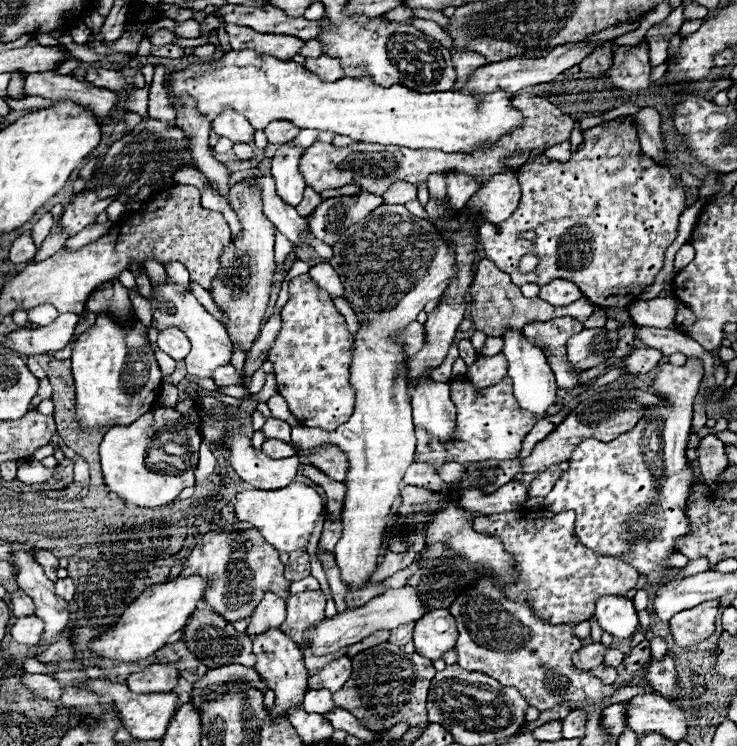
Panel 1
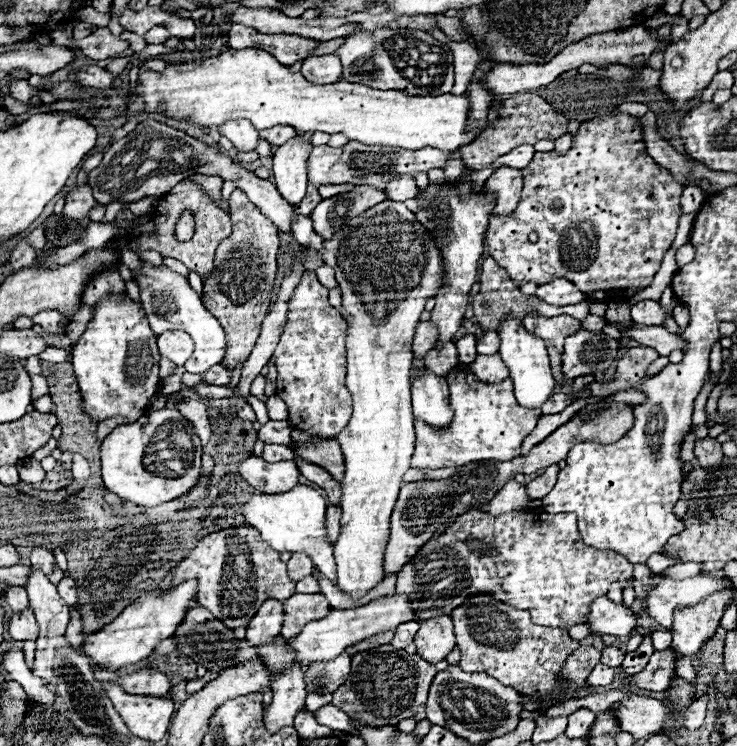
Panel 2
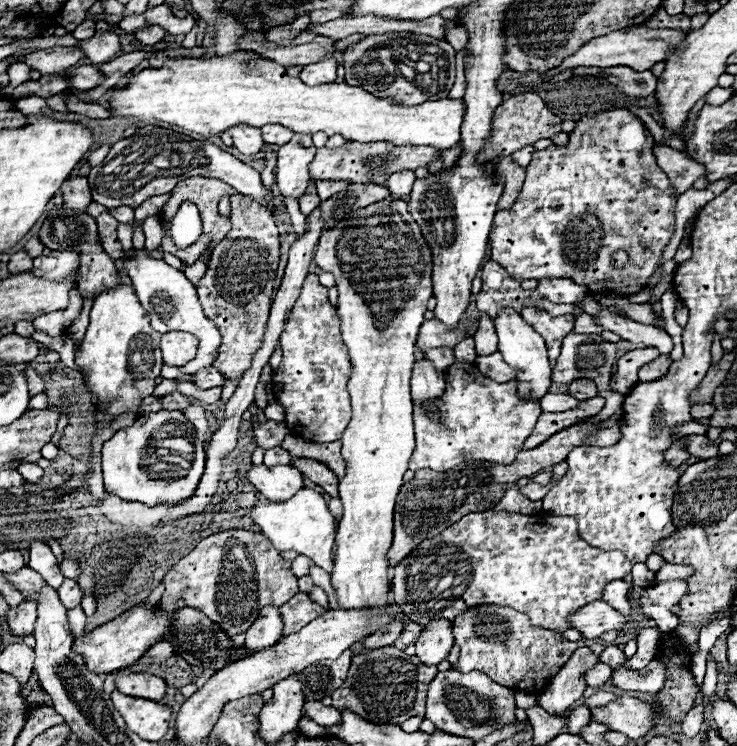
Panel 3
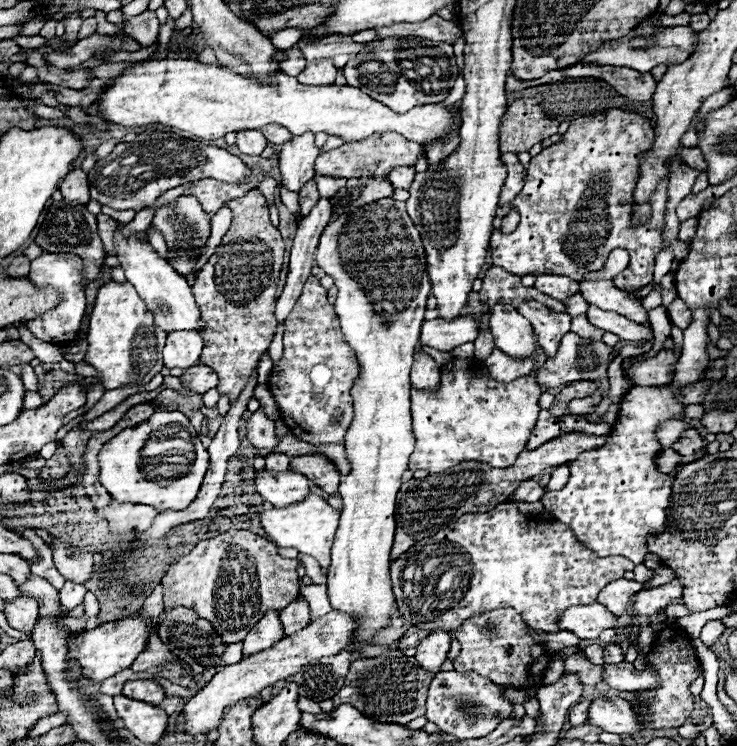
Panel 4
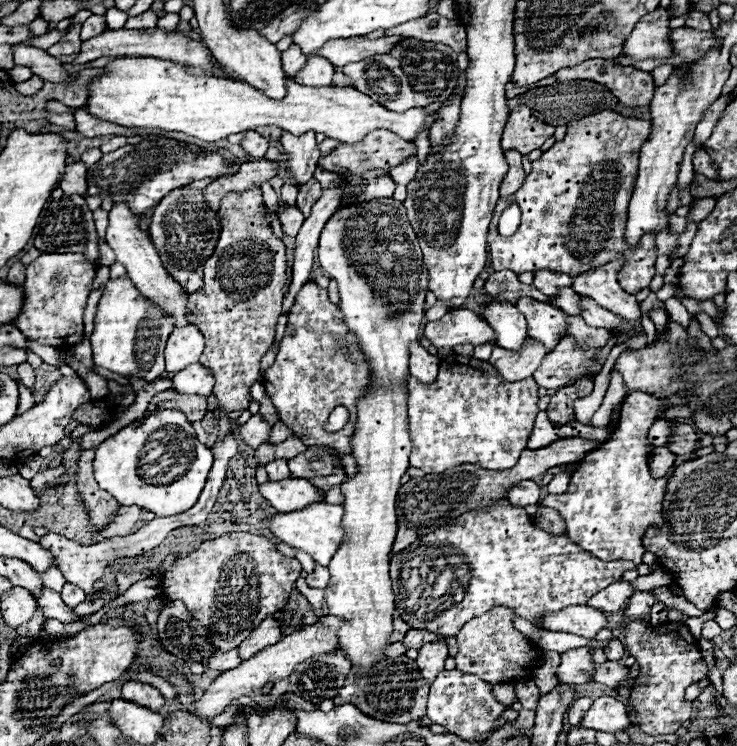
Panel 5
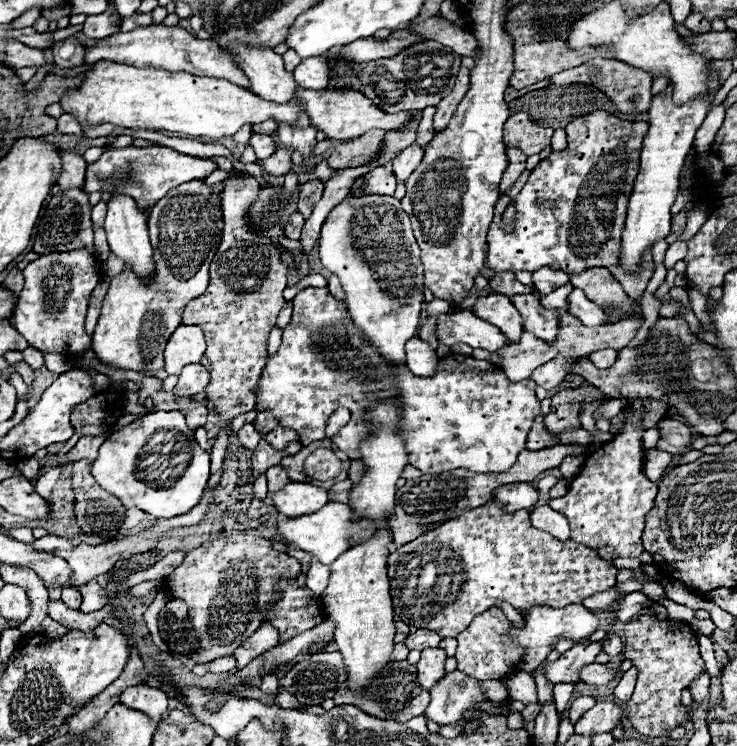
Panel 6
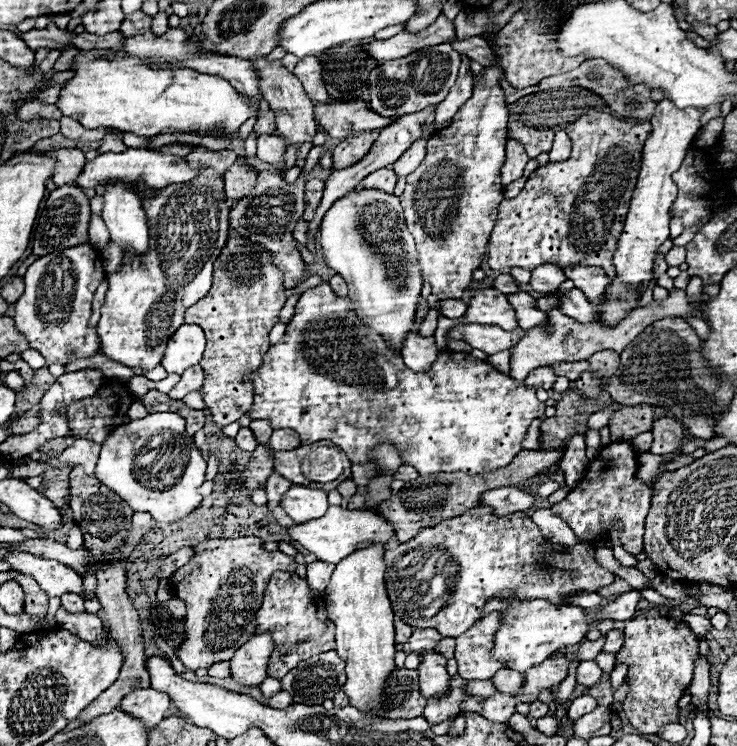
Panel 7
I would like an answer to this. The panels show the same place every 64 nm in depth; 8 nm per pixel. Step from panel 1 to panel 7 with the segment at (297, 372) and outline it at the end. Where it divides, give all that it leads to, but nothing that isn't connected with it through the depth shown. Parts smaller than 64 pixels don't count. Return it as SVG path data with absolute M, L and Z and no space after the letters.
M328 282L308 288L300 296L286 334L278 344L268 348L262 366L250 376L250 382L254 402L248 414L252 420L270 420L274 430L292 428L306 446L330 440L348 454L352 464L372 462L372 448L388 442L396 446L402 462L414 466L418 474L484 474L508 466L522 450L530 422L542 418L546 408L536 398L536 390L524 388L522 382L512 380L466 352L446 348L426 372L406 368L402 356L378 332L362 324L350 300L336 296Z

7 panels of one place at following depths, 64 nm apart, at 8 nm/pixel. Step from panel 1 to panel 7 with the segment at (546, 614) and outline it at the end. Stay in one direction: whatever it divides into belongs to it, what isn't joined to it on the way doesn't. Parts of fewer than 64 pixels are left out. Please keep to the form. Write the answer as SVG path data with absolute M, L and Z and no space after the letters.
M478 506L478 510L490 512L464 514L442 520L432 528L420 530L412 540L384 552L384 562L388 566L386 592L396 618L416 628L436 628L442 636L460 636L478 620L482 606L488 602L488 598L494 598L502 590L514 592L520 600L544 598L560 606L566 604L566 598L576 590L596 592L600 586L608 586L614 582L614 574L600 568L594 560L592 544L576 544L570 548L552 544L540 534L538 526L524 516L524 512L494 516L492 508Z

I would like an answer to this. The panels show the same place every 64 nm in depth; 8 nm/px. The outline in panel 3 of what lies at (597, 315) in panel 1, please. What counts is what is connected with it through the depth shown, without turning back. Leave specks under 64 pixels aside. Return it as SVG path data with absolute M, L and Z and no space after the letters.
M582 314L582 316L576 316L576 322L574 322L574 332L576 334L602 334L603 328L596 326L592 316L588 314Z

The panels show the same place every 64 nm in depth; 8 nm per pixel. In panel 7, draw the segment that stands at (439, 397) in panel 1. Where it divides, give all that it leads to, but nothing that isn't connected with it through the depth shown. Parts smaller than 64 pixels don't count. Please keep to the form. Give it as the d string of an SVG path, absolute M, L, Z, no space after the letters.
M410 332L402 346L404 364L416 372L424 372L432 366L438 356L438 348L434 336L420 336L418 332Z

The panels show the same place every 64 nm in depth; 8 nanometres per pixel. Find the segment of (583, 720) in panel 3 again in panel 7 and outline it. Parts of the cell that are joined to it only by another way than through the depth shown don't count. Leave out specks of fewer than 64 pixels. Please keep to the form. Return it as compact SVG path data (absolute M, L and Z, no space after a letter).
M584 694L584 696L576 698L576 700L572 700L572 704L570 704L570 708L568 708L568 718L574 722L574 720L578 720L580 716L592 712L596 706L598 706L596 700L594 700L592 696Z

